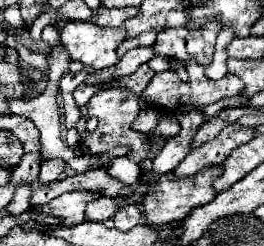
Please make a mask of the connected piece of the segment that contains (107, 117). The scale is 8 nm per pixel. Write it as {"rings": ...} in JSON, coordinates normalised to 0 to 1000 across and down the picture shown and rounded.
{"rings":[[[405,358],[367,374],[337,423],[330,423],[330,455],[337,472],[360,472],[375,488],[375,512],[360,537],[314,537],[299,545],[299,577],[337,593],[345,626],[383,626],[405,618],[436,593],[496,593],[496,626],[489,642],[527,667],[534,650],[549,650],[564,634],[564,569],[549,545],[496,528],[496,496],[519,480],[527,463],[527,407],[504,407],[504,382],[489,382],[473,358]]]}

